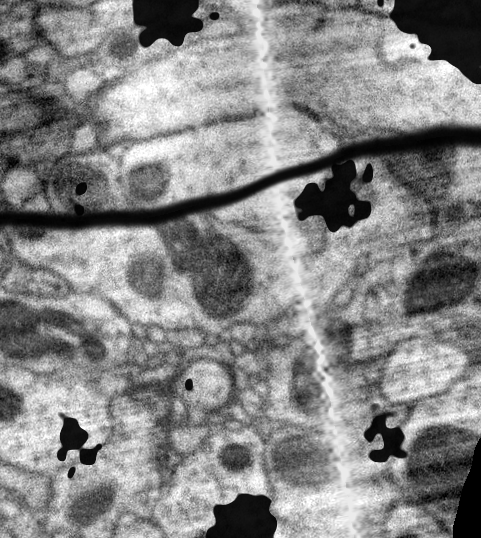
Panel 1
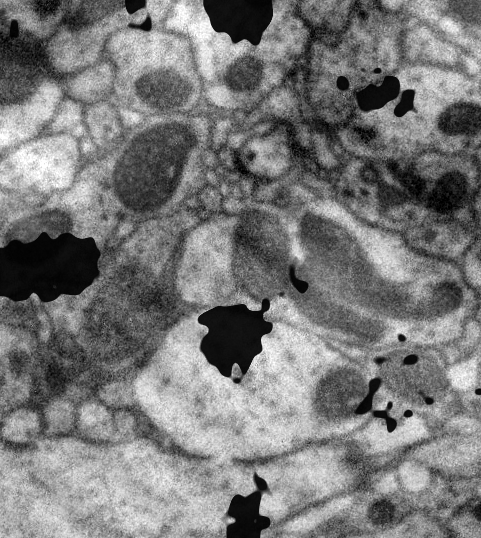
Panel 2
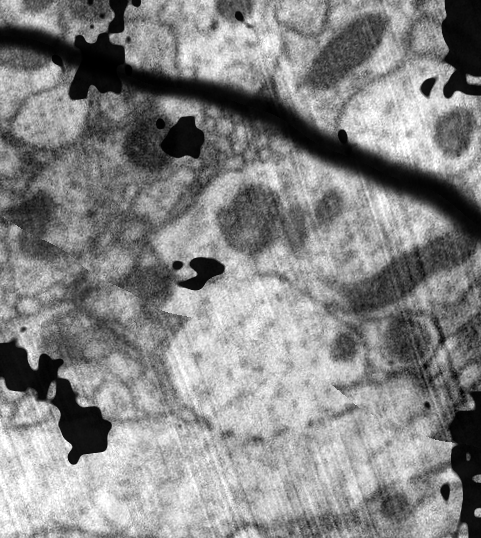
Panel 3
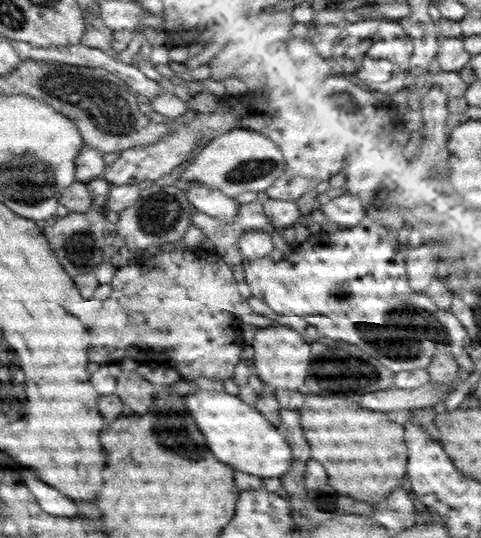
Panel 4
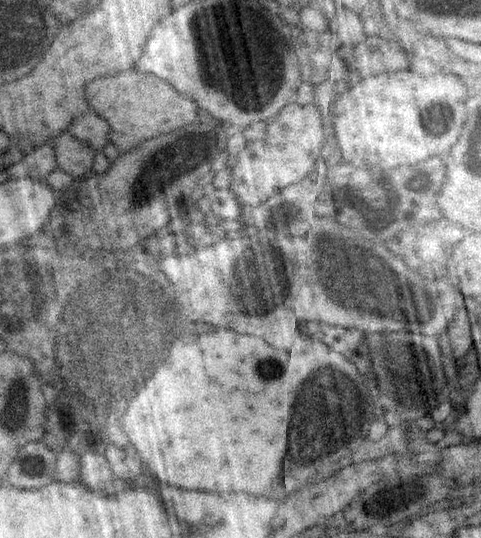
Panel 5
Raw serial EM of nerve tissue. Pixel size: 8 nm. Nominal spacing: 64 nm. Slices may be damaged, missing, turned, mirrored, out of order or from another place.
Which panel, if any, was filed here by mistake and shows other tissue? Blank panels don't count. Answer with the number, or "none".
4

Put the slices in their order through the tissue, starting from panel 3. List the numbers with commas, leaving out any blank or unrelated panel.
3, 1, 2, 5

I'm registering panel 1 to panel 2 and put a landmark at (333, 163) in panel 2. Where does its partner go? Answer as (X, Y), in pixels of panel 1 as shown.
(140, 360)

